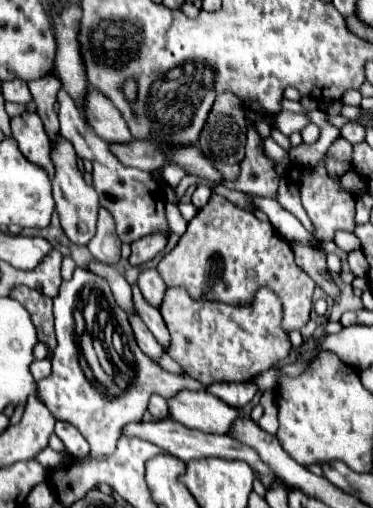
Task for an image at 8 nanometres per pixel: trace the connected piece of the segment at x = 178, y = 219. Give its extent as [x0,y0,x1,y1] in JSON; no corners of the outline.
[166,202,188,236]

